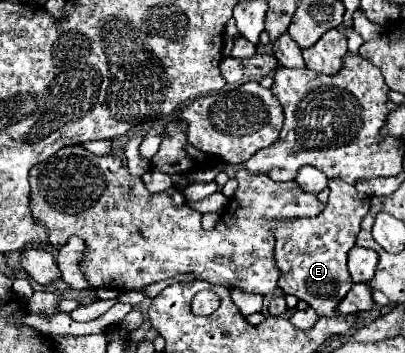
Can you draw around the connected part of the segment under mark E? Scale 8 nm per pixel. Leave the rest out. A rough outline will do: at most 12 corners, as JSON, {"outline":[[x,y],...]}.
{"outline":[[329,178],[319,216],[269,222],[279,288],[335,316],[371,206]]}

